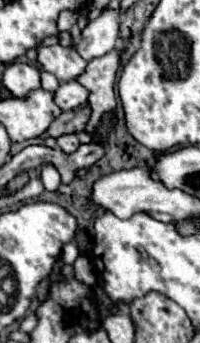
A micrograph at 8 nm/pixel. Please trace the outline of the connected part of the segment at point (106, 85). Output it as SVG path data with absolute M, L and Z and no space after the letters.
M118 44L106 56L90 60L86 72L80 78L76 78L84 88L90 90L92 112L90 112L90 118L84 128L84 132L88 132L88 134L92 134L96 130L100 118L106 112L112 112L116 108L114 80L116 80L116 70L120 66L120 56L124 54L124 50L126 50L126 46Z

